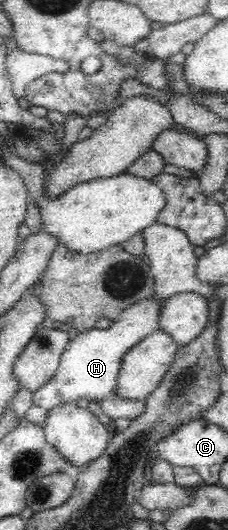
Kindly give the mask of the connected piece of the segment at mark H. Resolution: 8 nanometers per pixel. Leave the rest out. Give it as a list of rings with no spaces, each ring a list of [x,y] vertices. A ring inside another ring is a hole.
[[[150,296],[149,299],[125,307],[118,318],[113,320],[109,329],[103,330],[95,327],[77,334],[73,340],[67,343],[60,356],[58,371],[53,378],[33,393],[32,404],[41,406],[45,410],[51,410],[59,408],[60,405],[77,401],[78,398],[87,398],[93,403],[95,400],[101,400],[107,394],[113,393],[124,354],[157,329],[159,310],[162,304],[163,302],[160,302],[159,299],[153,299]]]

